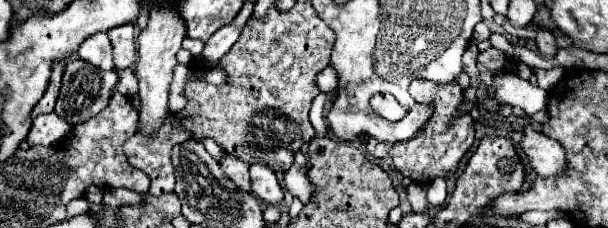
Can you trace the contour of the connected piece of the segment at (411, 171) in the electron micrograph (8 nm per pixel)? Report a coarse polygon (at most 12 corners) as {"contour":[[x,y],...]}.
{"contour":[[413,80],[415,102],[431,106],[425,128],[407,142],[367,140],[413,182],[453,172],[475,140],[459,112],[457,82]]}

